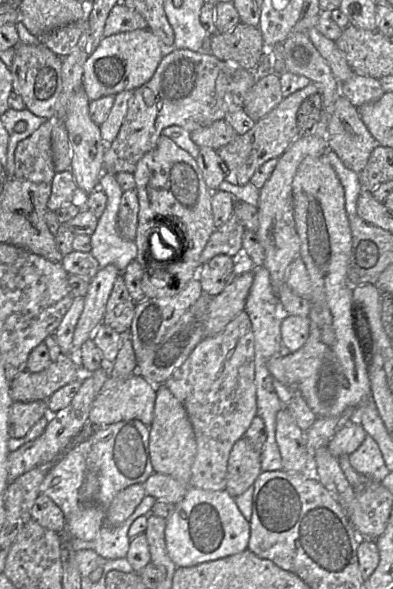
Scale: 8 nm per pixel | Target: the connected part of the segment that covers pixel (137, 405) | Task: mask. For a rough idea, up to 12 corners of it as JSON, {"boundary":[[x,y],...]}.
{"boundary":[[138,373],[109,376],[88,425],[136,419],[150,426],[154,384]]}

